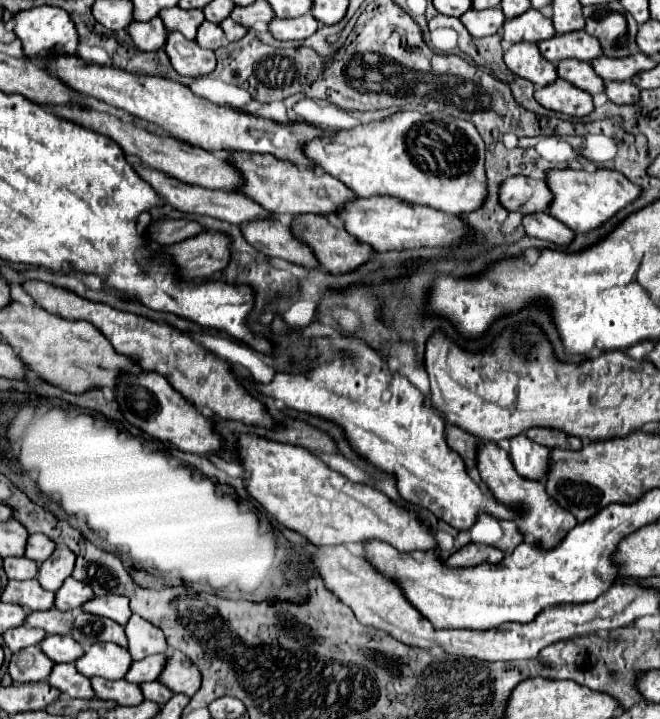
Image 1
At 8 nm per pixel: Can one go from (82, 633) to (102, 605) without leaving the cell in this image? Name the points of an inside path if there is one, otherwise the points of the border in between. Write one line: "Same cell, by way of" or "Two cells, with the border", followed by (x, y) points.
Two cells, with the border (82, 611), (114, 620), (117, 624), (121, 624), (124, 627)

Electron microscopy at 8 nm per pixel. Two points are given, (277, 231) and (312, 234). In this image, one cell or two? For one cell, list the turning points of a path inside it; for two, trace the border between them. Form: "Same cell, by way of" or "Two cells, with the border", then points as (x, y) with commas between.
Two cells, with the border (290, 224), (293, 234), (296, 236), (300, 236), (313, 249), (315, 256), (319, 259), (321, 269)

